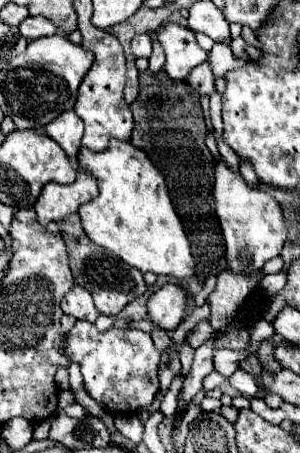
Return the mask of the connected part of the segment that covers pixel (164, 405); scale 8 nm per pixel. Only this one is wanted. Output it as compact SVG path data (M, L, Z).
M168 389L162 400L160 410L163 412L163 415L165 417L174 415L177 409L177 396Z

